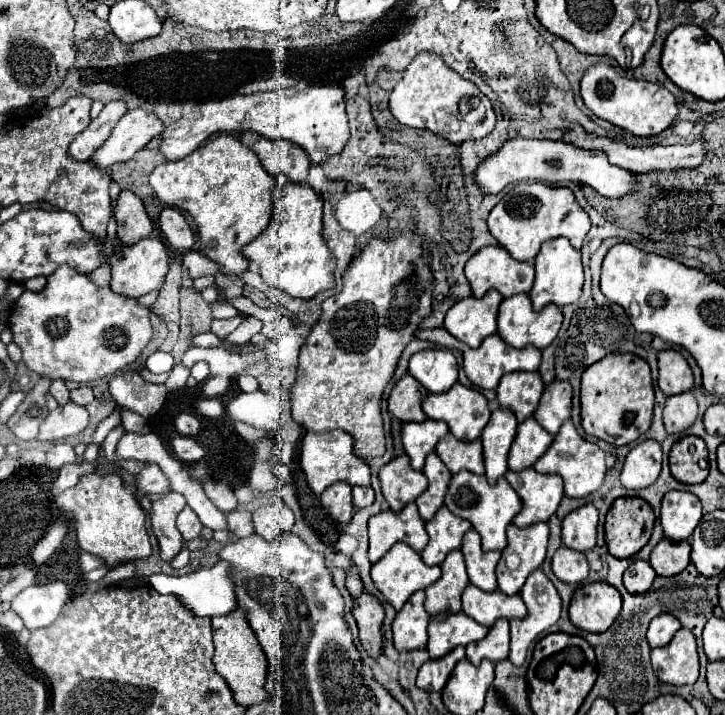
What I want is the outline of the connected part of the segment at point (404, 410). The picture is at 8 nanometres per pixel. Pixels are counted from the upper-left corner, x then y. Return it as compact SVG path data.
M404 374L388 396L388 412L402 422L422 422L426 414L422 410L424 388L410 374Z

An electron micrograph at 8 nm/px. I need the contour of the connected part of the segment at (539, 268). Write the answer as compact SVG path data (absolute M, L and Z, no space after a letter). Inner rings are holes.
M552 238L546 240L536 258L534 258L534 268L536 268L536 280L530 290L530 300L534 310L542 310L546 304L554 302L556 306L564 308L566 304L578 302L582 294L582 284L584 284L584 274L582 274L582 262L580 262L580 250L570 246L568 238Z

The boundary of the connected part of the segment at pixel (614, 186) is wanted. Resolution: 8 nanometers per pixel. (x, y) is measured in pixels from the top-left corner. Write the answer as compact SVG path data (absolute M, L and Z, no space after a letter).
M510 138L494 154L478 164L474 170L474 182L484 194L498 194L504 186L520 180L538 180L544 184L556 182L578 182L588 184L606 198L620 198L630 194L634 178L628 170L612 166L606 154L598 150L582 150L574 144L564 144L560 140L534 140L534 138Z

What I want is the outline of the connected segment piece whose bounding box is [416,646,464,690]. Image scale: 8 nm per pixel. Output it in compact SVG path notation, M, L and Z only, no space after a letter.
M456 646L444 658L428 660L426 664L422 664L422 668L418 672L416 686L422 690L442 690L444 684L448 682L450 674L452 674L456 662L462 658L464 658L464 646Z

